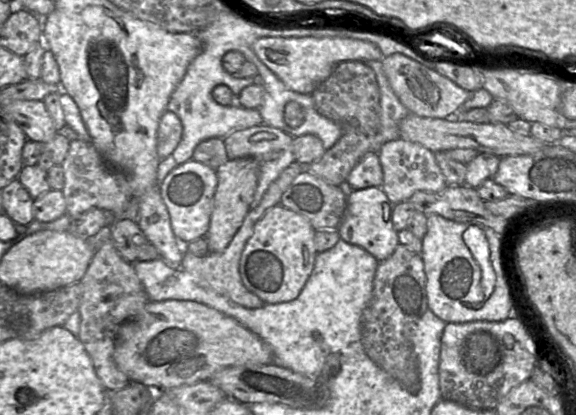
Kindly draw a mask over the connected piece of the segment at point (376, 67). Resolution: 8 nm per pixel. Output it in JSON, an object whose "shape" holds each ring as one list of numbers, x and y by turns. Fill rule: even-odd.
{"shape":[[380,61,366,62,375,74,380,90,380,134,383,143,400,138,399,123,409,110,399,101,382,70]]}

